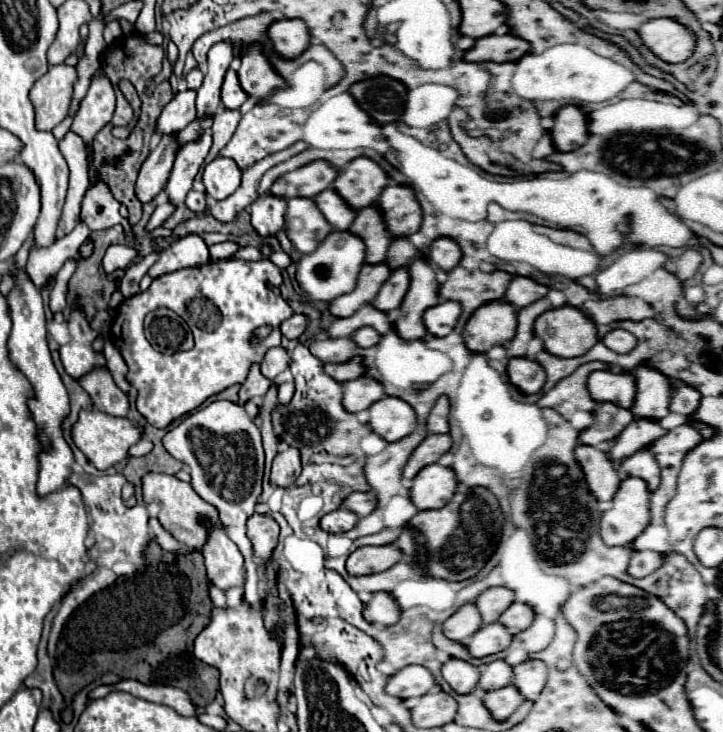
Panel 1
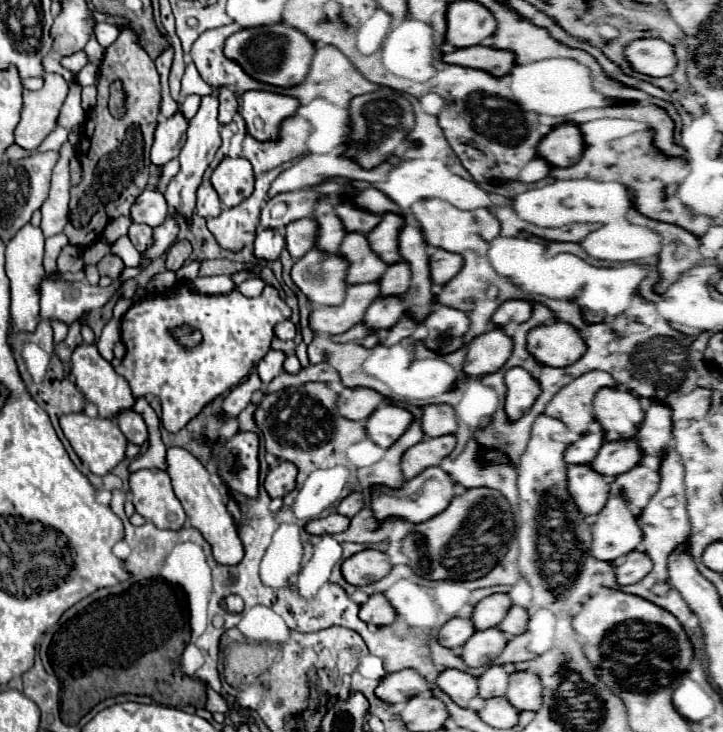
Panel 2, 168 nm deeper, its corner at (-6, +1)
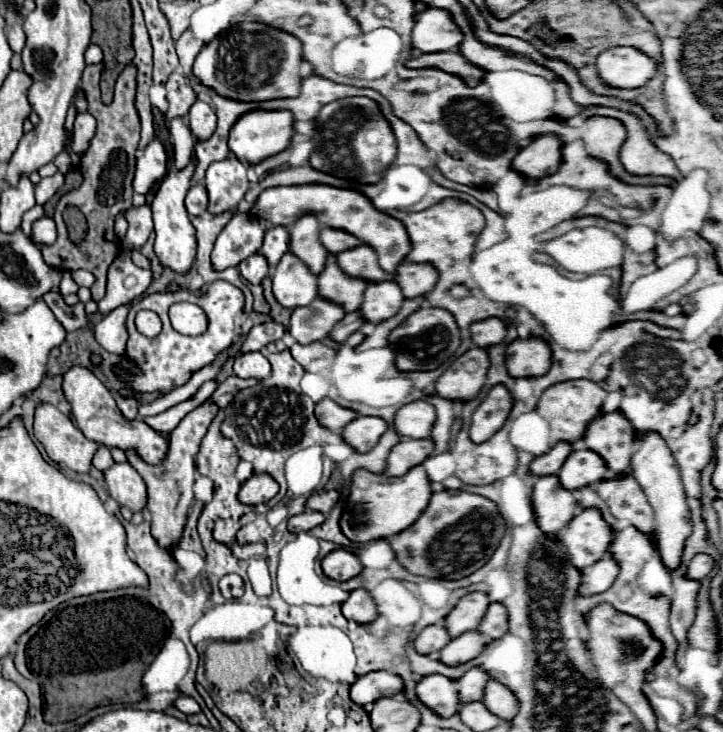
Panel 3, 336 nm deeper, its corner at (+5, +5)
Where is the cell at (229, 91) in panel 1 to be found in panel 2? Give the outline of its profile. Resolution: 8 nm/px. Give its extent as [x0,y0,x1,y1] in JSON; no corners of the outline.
[219,87,241,123]

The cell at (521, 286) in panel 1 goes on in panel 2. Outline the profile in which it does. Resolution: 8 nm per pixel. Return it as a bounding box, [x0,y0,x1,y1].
[491,299,533,327]

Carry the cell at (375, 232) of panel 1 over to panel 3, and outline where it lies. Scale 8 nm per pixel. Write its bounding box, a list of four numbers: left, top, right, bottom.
[318,255,366,313]

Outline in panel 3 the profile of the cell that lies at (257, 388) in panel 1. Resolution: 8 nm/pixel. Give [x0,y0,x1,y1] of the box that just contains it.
[126,407,218,553]

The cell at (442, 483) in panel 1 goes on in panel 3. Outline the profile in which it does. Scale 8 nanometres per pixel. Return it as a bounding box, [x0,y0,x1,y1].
[340,465,432,543]

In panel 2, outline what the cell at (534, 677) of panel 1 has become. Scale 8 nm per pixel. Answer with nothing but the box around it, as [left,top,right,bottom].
[505,671,541,711]

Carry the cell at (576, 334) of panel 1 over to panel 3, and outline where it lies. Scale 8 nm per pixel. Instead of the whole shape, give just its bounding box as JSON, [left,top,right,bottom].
[506,339,552,377]

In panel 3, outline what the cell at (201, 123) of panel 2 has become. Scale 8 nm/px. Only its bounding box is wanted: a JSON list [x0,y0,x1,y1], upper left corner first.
[152,159,196,273]

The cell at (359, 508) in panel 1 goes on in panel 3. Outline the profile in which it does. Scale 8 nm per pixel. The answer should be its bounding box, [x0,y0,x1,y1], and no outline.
[306,491,338,513]

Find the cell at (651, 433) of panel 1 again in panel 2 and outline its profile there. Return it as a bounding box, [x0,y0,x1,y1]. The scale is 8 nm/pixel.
[591,437,641,477]

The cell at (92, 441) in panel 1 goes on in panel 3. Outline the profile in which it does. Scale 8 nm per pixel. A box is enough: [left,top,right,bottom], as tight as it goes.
[32,403,96,473]

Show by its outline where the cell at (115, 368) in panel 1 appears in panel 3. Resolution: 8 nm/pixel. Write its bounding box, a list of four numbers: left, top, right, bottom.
[92,447,114,471]

